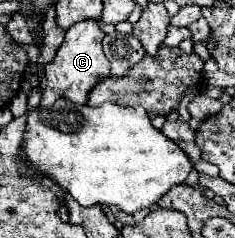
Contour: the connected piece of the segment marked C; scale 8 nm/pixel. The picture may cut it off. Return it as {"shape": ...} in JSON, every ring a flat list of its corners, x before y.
{"shape":[[85,19,71,25,65,33,63,45,57,49,55,59,45,67,45,89,43,89,43,101,41,107,51,107,59,97,65,97,73,103,85,103,91,87,95,87,97,81,109,77,109,61,103,53,101,41,105,33,99,27,99,21]]}

